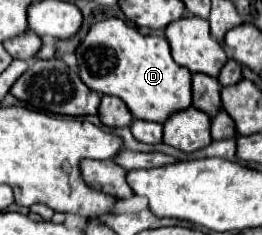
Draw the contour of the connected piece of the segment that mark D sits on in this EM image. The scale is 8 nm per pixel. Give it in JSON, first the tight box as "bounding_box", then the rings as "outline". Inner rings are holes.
{"bounding_box":[75,17,191,123],"outline":[[[111,17],[91,25],[85,39],[75,49],[75,57],[79,61],[81,81],[85,81],[85,85],[97,93],[123,99],[135,119],[163,123],[171,113],[191,107],[191,73],[173,61],[169,43],[163,35],[141,35],[139,29],[129,27],[117,17]]]}

